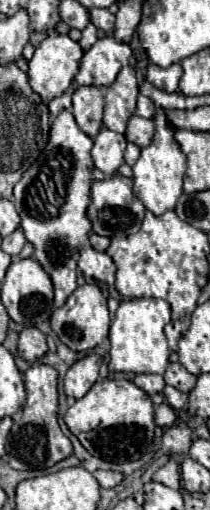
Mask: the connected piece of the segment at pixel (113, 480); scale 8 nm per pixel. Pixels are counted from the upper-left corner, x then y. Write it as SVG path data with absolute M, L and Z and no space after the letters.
M93 471L93 477L99 481L101 487L109 489L109 487L115 487L117 483L121 483L123 475L121 473L115 473L115 471Z

